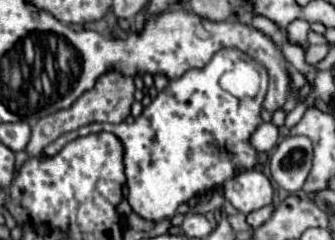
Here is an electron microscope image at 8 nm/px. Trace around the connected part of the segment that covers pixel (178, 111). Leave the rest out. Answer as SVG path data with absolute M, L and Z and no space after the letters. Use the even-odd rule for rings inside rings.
M220 50L204 68L192 68L182 78L170 80L164 90L142 110L132 122L120 124L88 124L74 132L62 134L44 148L42 158L58 154L68 142L92 134L112 132L124 146L124 174L128 184L128 204L142 220L160 222L172 218L180 204L202 192L220 188L226 180L258 166L258 152L250 144L252 134L262 124L262 104L268 90L268 74L260 66L262 86L256 98L238 102L220 86L220 78L228 72L230 50Z

